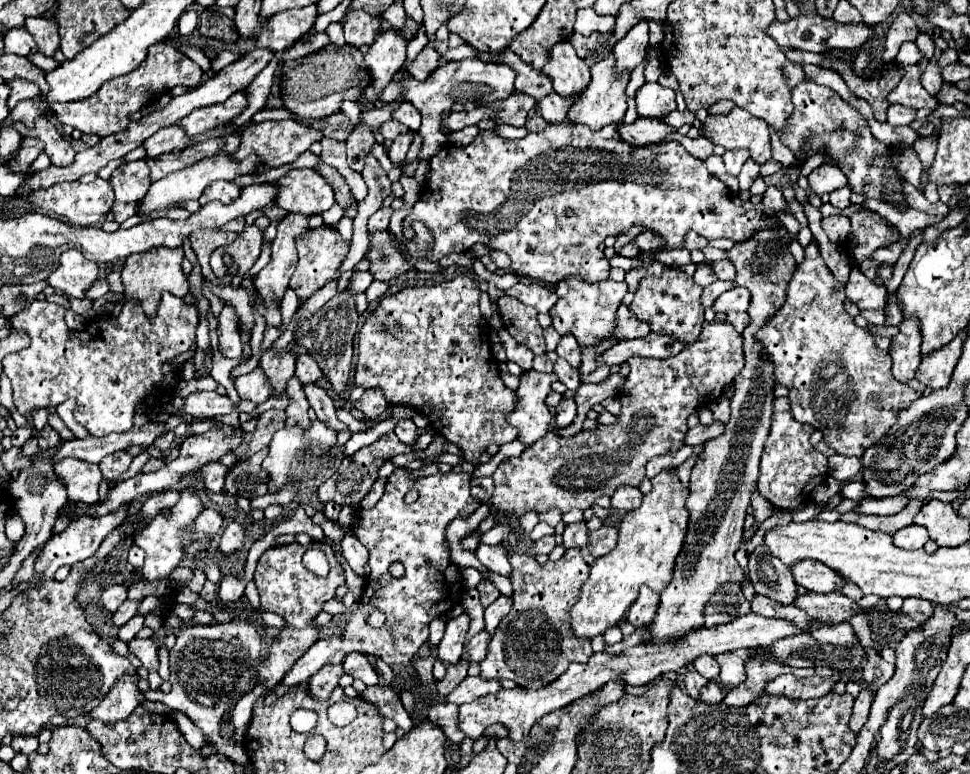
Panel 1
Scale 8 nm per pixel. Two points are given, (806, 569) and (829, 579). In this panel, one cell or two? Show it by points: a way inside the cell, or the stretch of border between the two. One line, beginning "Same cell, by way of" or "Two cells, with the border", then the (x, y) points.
Same cell, by way of (818, 576)

